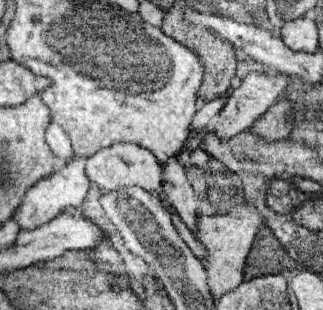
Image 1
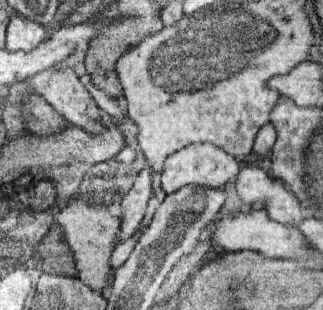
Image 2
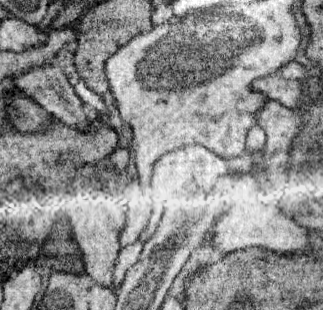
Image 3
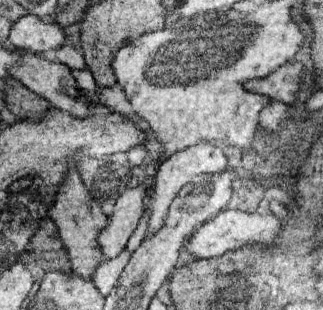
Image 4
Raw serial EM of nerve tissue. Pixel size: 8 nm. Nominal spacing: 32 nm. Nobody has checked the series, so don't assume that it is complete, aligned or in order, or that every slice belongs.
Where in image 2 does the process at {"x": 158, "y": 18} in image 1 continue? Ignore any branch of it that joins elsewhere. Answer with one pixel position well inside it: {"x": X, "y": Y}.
{"x": 171, "y": 14}

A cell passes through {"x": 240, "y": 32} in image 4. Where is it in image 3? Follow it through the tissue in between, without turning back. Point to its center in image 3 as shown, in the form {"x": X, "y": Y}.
{"x": 189, "y": 82}

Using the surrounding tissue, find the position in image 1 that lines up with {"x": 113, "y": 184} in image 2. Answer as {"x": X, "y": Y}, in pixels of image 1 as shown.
{"x": 209, "y": 184}

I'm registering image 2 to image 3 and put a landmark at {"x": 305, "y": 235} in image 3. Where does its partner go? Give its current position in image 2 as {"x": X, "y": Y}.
{"x": 295, "y": 237}

